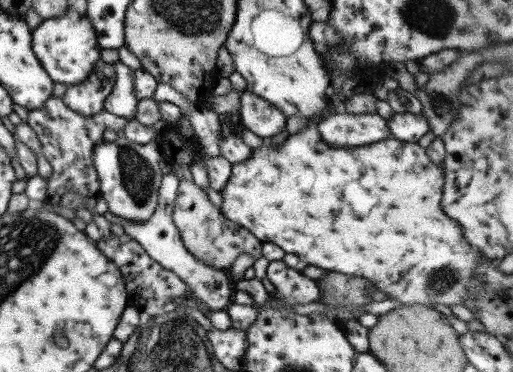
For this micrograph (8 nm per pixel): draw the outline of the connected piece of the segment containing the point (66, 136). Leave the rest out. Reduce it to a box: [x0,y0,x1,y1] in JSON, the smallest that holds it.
[26,96,131,211]

